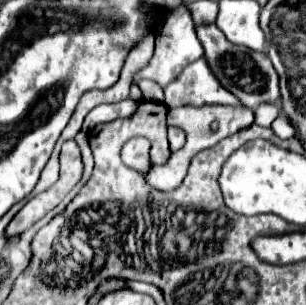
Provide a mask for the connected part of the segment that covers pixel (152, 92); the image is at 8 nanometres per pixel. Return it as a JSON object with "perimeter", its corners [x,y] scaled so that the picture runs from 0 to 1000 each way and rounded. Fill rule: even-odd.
{"perimeter":[[[458,262],[451,269],[458,295],[471,302],[471,321],[477,328],[497,328],[497,334],[529,334],[529,289],[510,275],[510,269],[484,269],[484,262]]]}

